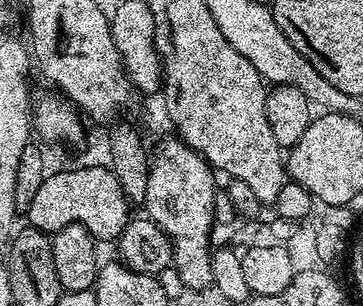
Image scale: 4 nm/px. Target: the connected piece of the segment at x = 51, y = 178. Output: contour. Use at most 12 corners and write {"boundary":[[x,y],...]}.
{"boundary":[[107,166],[45,174],[27,226],[115,241],[130,204]]}

